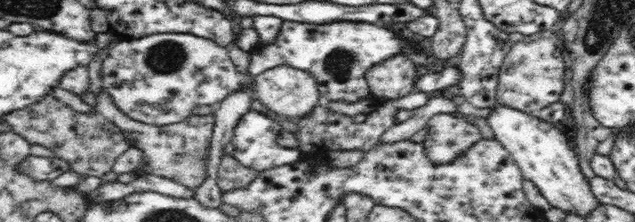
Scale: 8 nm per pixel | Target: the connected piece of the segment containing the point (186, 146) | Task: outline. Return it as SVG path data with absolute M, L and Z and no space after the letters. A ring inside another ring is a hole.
M103 88L99 92L95 111L117 125L124 133L131 134L132 146L116 160L112 168L113 173L121 175L121 173L139 172L140 169L140 172L152 173L155 176L175 178L195 190L208 176L206 161L215 124L213 114L191 115L185 121L163 127L148 125L130 119L120 111L110 93ZM144 155L147 163L142 164Z

